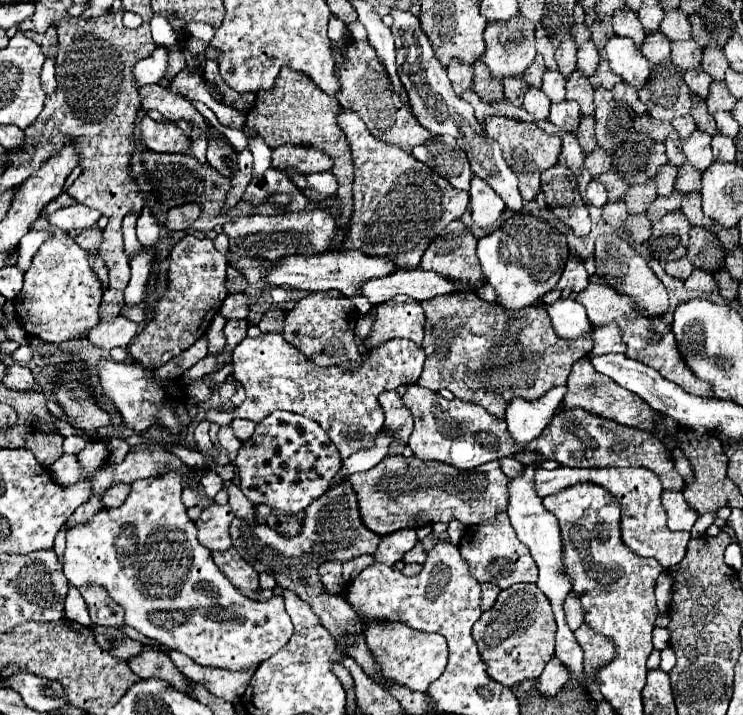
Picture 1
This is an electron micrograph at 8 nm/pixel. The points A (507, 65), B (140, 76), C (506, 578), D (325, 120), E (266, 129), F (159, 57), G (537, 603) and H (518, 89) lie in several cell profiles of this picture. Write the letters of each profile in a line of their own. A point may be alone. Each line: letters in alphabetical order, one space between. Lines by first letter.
A
B F
C
D E
G
H

